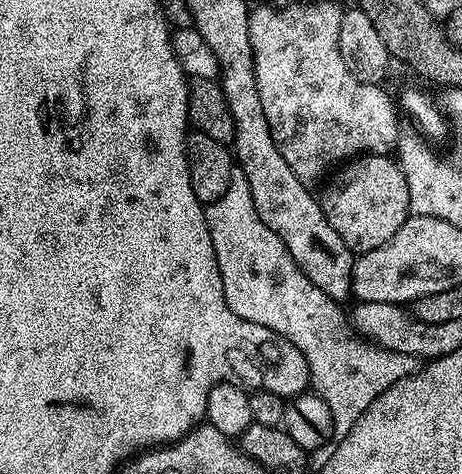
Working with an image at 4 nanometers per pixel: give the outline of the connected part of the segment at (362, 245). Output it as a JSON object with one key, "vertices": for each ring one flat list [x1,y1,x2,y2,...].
{"vertices":[[365,154,348,161,335,176,331,187,321,194,321,205,329,224,333,224,337,236,345,240,352,252,381,248,411,214,409,184,405,184,398,161,386,154]]}

